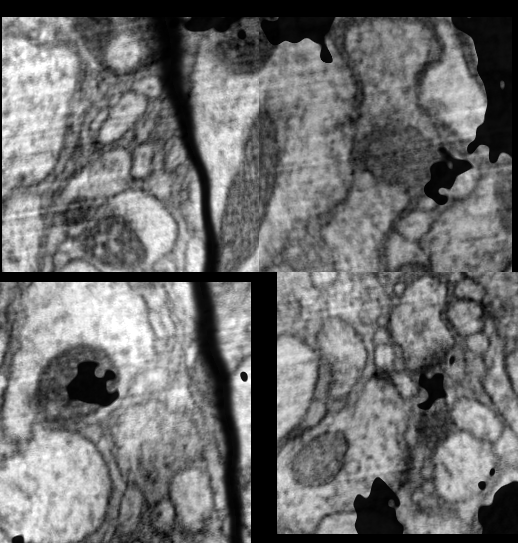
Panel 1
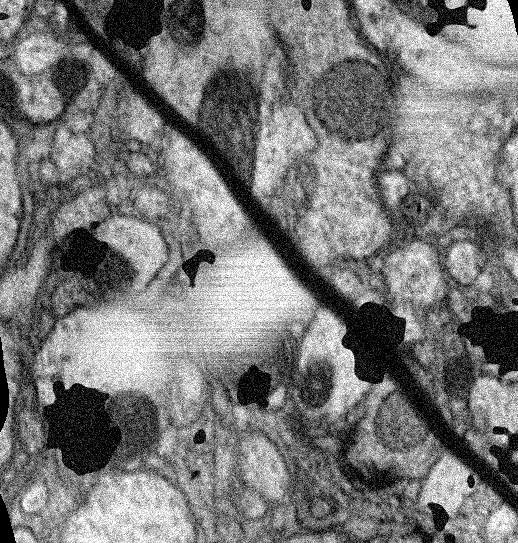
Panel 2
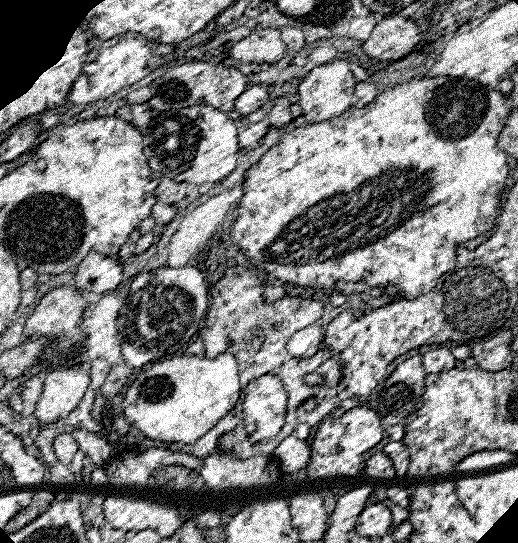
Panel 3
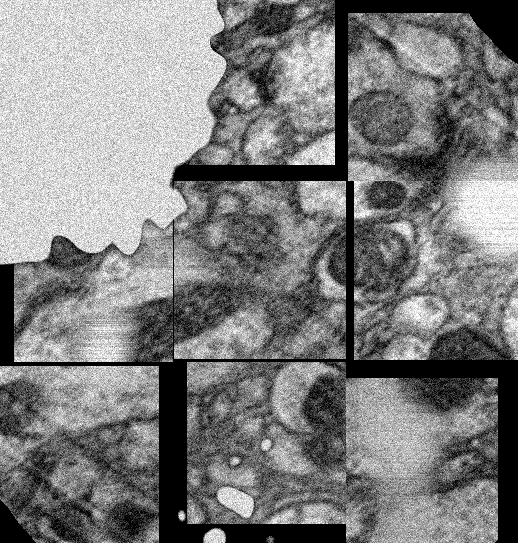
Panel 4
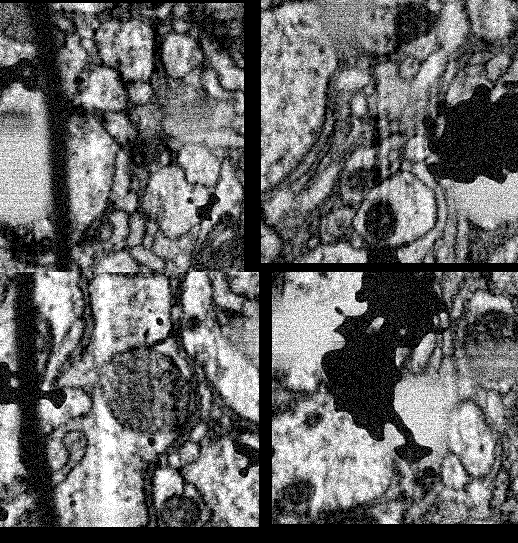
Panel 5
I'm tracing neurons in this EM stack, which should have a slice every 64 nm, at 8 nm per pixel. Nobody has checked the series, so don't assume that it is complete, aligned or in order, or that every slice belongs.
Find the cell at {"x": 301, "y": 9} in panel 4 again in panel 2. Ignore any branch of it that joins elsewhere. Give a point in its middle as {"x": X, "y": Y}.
{"x": 457, "y": 405}

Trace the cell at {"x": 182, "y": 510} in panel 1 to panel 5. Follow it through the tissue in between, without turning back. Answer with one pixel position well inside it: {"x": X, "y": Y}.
{"x": 470, "y": 437}

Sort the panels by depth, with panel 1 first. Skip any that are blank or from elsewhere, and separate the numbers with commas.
1, 3, 4, 2, 5

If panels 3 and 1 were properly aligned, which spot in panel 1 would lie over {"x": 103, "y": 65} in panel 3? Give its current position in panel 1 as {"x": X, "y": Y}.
{"x": 10, "y": 240}

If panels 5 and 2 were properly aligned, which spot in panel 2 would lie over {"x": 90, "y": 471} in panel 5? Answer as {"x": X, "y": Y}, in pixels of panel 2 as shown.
{"x": 328, "y": 198}

